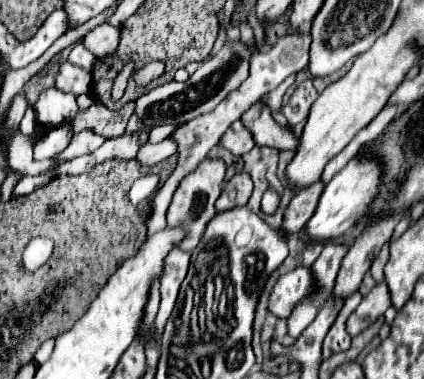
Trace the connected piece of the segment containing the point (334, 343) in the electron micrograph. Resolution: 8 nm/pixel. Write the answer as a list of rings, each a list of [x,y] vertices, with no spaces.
[[[354,293],[346,303],[344,307],[340,309],[338,317],[336,317],[336,323],[330,327],[326,339],[324,339],[324,349],[322,349],[322,355],[324,359],[328,359],[332,353],[340,353],[340,351],[346,351],[350,347],[350,341],[352,337],[348,335],[346,331],[346,319],[350,317],[350,313],[360,305],[362,301],[362,295],[360,293]]]

